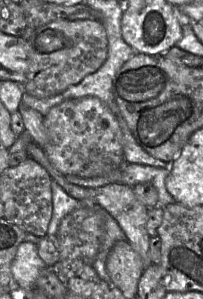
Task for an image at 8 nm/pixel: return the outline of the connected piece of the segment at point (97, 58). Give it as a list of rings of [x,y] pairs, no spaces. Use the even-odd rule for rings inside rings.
[[[94,19],[54,21],[33,32],[27,41],[27,54],[27,77],[21,85],[24,92],[36,98],[53,97],[79,84],[103,65],[108,55],[106,29]]]

